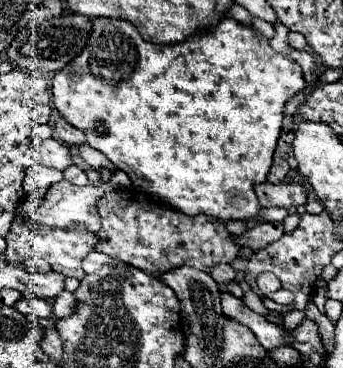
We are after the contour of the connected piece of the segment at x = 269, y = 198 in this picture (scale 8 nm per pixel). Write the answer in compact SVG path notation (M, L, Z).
M261 182L255 184L255 192L261 206L279 206L279 208L291 208L291 206L303 206L307 204L309 190L301 182Z

